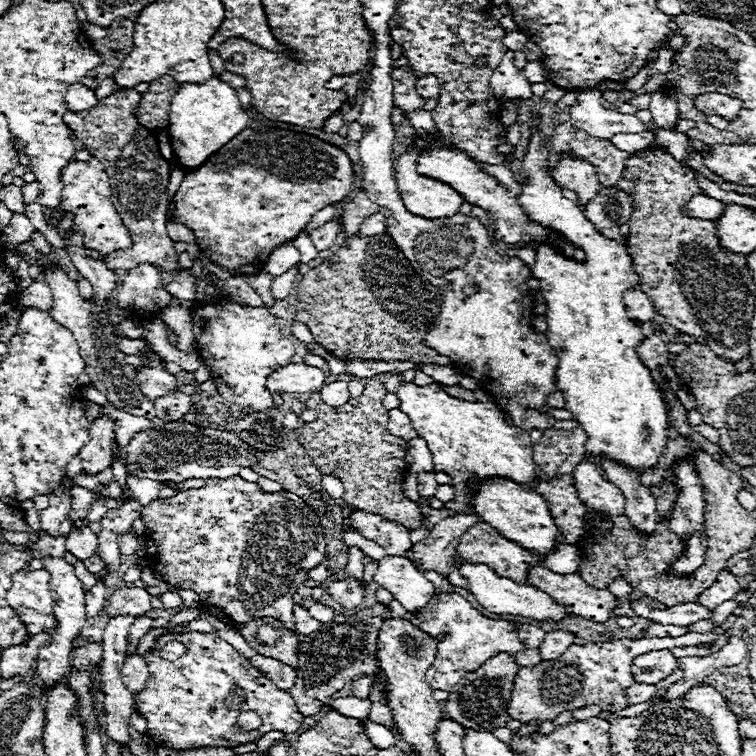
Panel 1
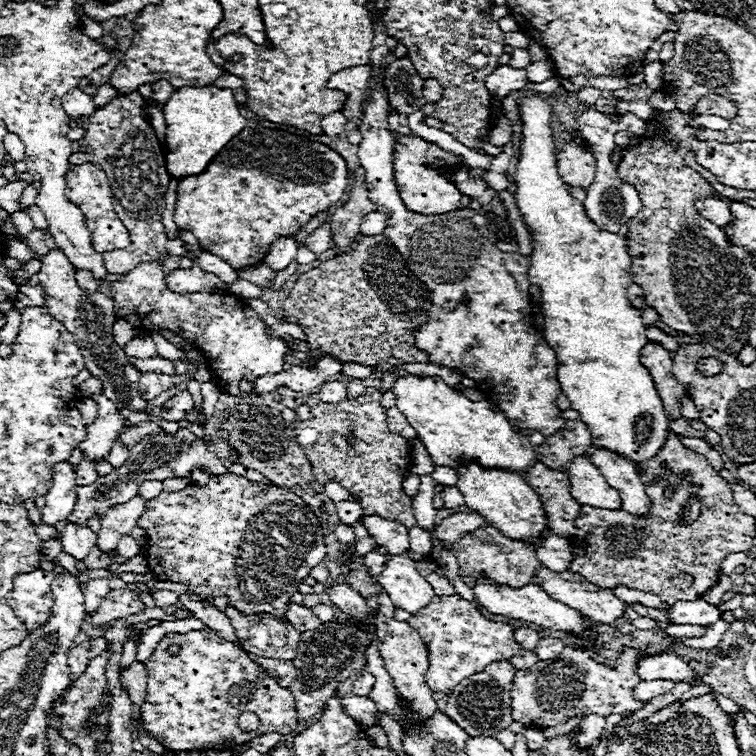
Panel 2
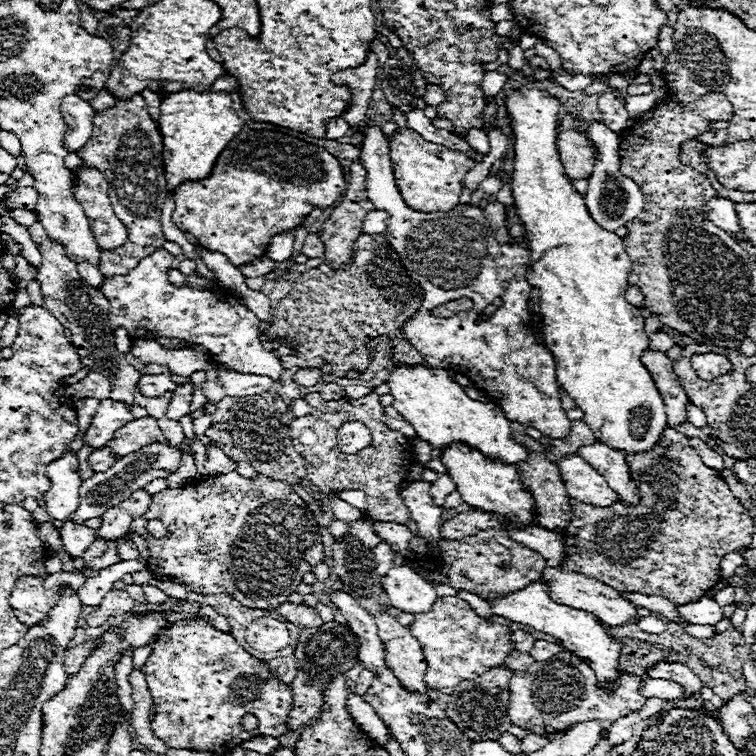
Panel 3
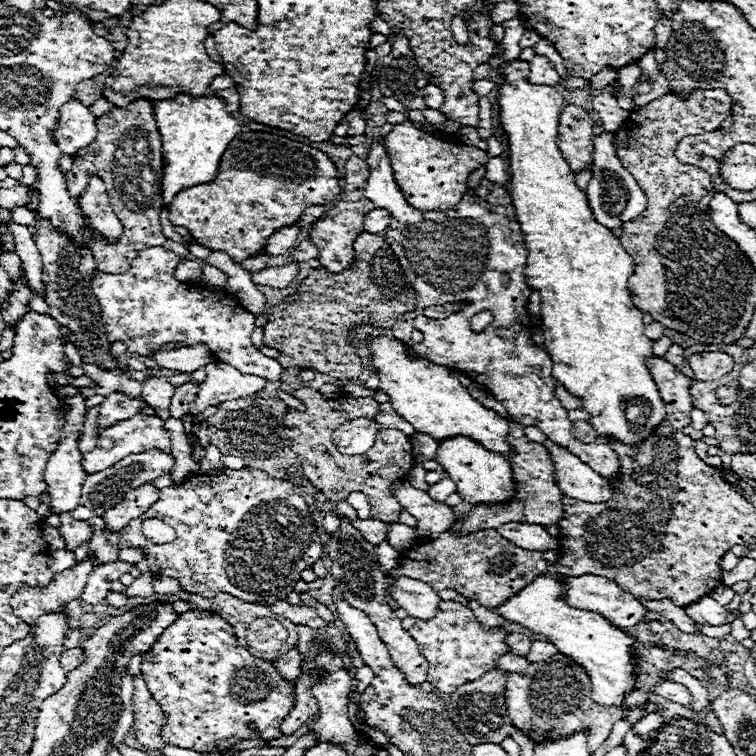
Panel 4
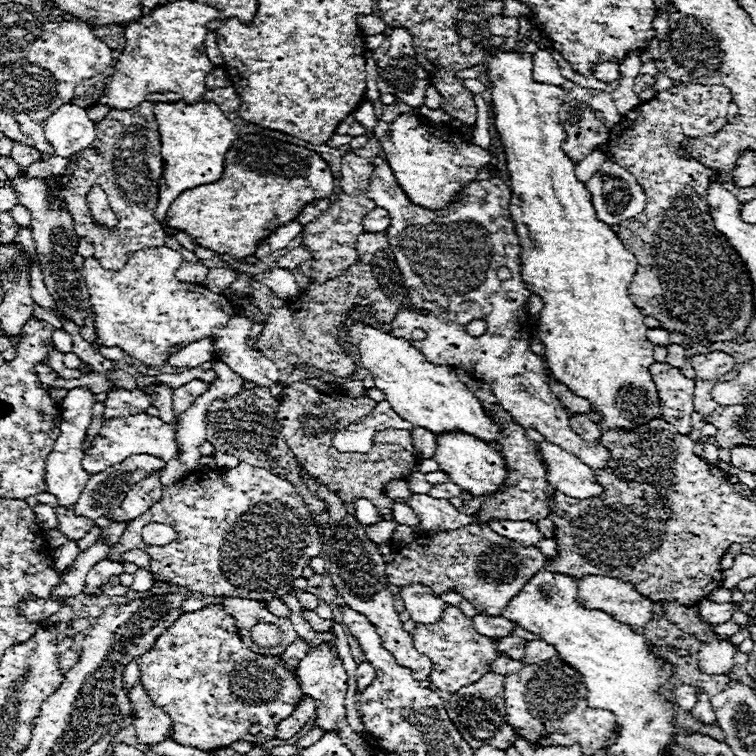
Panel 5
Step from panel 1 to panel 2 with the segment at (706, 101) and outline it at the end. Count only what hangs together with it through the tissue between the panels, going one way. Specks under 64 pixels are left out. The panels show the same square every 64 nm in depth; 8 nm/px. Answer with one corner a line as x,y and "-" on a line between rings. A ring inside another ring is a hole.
708,94
696,102
694,112
696,114
708,114
708,116
722,116
726,120
732,120
736,116
736,104
726,100
724,96

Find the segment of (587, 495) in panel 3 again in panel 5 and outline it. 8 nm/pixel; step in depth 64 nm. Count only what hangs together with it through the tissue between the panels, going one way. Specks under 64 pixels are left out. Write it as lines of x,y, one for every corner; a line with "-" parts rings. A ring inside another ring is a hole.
536,442
540,458
546,466
548,482
554,490
572,498
592,498
602,494
602,486
596,484
590,466
580,462
574,454
550,442

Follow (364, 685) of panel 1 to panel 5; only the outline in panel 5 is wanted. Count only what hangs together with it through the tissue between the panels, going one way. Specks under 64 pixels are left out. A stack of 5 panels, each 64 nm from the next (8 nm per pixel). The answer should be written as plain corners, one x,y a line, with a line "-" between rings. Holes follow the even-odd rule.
370,662
358,664
358,668
356,668
356,682
358,682
360,690
364,690
366,686
370,686
370,682
374,678
376,678
376,668

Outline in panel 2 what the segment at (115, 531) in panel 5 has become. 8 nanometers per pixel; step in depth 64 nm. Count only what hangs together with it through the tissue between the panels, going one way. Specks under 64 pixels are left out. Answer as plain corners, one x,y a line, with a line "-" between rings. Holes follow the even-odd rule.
94,546
94,548
88,552
88,556
84,558
84,564
86,564
86,568
94,568
94,570
98,570
98,568
108,568
108,566
112,564
112,558
110,558
106,552
102,552
98,546

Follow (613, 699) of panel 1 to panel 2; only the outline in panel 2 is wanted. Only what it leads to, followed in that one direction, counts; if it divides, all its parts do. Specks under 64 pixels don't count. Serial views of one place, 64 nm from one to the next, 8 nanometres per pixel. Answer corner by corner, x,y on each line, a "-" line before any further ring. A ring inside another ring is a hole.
720,619
708,628
708,636
702,636
702,638
682,638
682,642
686,642
688,646
698,646
698,648
714,648
720,642
722,634
728,630
728,626
730,626
728,622
-
566,646
558,658
552,662
536,662
530,670
516,670
512,680
512,720
532,728
544,730
548,726
558,726
572,716
610,716
636,712
644,706
642,700
634,698
634,688
640,682
636,674
636,654
638,650
624,648
622,656
612,664
606,660
592,658
590,652

